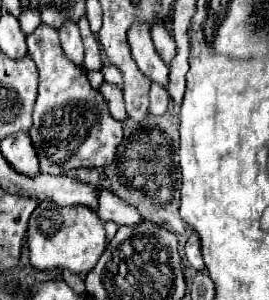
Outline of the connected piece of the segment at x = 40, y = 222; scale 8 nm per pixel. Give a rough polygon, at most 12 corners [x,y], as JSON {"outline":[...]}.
{"outline":[[39,203],[27,229],[35,269],[87,275],[105,225],[85,205]]}

